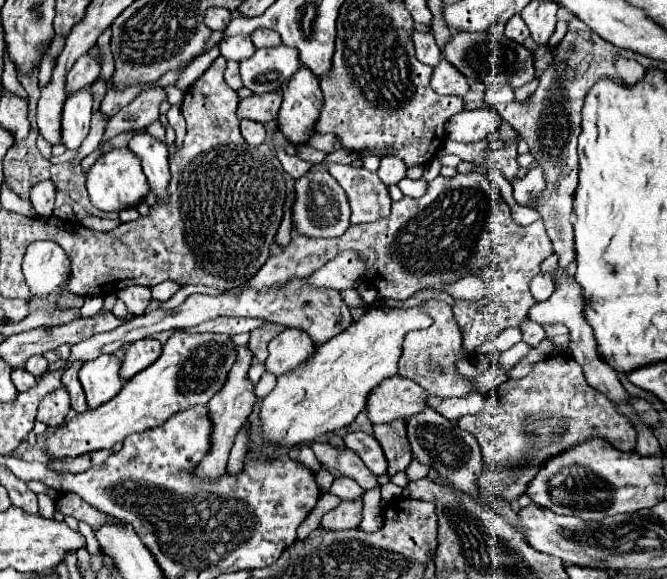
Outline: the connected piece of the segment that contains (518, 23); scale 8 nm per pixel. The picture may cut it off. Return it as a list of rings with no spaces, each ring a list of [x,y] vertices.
[[[520,15],[512,17],[512,19],[506,23],[506,31],[504,31],[504,35],[506,35],[508,39],[512,39],[512,41],[520,43],[520,45],[530,37],[528,27],[526,27],[526,23],[522,21],[522,17],[520,17]]]

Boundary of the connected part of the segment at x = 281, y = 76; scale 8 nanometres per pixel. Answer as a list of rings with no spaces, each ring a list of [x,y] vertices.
[[[278,45],[278,47],[258,49],[252,57],[240,61],[240,79],[242,79],[244,87],[250,89],[252,93],[270,93],[270,91],[280,89],[282,83],[286,83],[298,69],[300,69],[298,51],[290,49],[286,45]]]

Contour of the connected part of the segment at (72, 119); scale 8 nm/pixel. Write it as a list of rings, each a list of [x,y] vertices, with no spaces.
[[[88,89],[68,95],[62,111],[62,145],[66,149],[78,149],[90,131],[92,95]]]

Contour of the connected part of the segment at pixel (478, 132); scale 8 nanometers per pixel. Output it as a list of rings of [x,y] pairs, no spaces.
[[[482,107],[476,111],[460,111],[448,121],[446,135],[458,143],[472,143],[482,141],[490,133],[494,133],[500,125],[500,117],[494,109]]]

